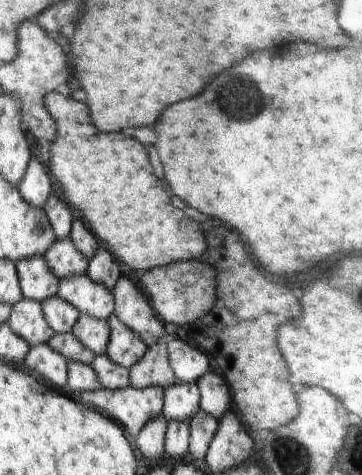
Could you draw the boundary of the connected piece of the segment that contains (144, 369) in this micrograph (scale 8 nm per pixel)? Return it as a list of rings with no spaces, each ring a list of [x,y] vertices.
[[[162,336],[155,345],[147,347],[144,356],[129,368],[131,385],[138,389],[161,386],[163,390],[178,382],[169,363],[168,339]]]

